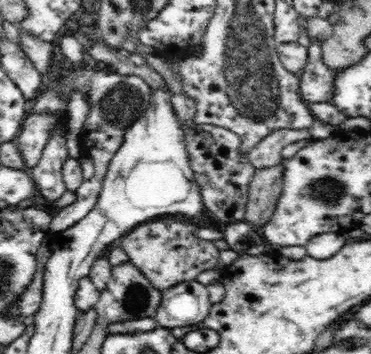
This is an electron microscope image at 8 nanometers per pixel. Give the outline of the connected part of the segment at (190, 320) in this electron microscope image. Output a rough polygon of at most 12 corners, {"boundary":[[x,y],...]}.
{"boundary":[[196,280],[161,293],[156,322],[166,329],[204,321],[212,305]]}

